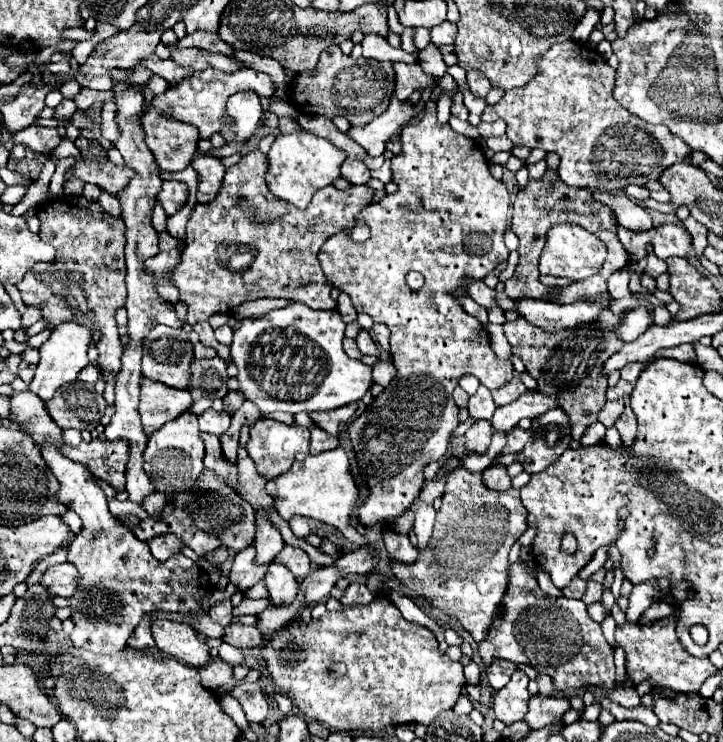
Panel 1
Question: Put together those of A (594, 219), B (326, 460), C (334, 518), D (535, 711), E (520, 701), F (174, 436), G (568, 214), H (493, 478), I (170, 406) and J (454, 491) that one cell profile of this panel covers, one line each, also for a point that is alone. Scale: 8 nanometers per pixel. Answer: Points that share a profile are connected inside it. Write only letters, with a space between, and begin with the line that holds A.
A G
B C
D
E
F
H
I
J

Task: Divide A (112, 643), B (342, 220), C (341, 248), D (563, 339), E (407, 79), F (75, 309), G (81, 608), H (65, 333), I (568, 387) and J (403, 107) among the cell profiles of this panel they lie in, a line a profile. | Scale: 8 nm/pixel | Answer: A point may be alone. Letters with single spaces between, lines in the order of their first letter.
A G
B
C
D I
E
F
H
J

